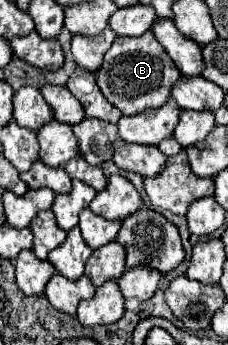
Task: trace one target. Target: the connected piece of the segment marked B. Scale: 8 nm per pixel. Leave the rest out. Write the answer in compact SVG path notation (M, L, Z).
M146 31L140 37L116 37L104 55L102 67L96 71L96 81L104 97L124 115L136 115L148 107L162 107L178 77L180 71L152 31Z

